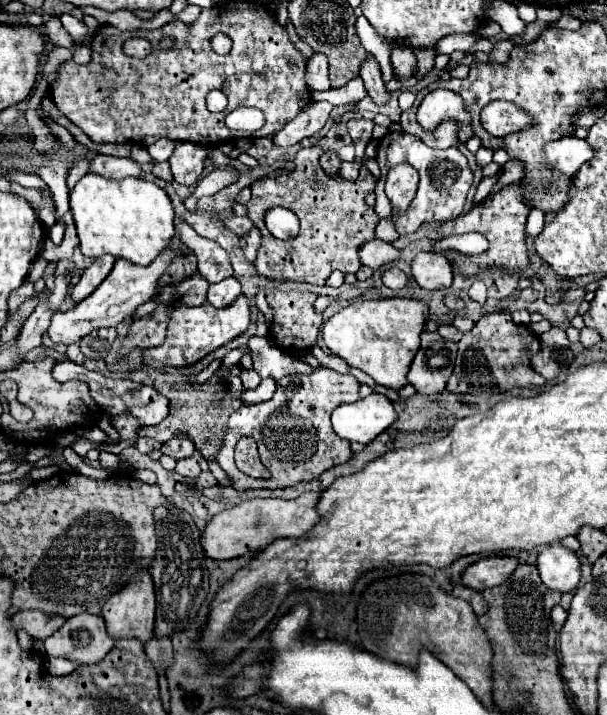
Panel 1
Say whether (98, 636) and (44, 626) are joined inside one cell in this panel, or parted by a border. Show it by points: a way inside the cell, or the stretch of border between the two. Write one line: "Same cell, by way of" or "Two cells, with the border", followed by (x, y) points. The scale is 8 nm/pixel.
Two cells, with the border (43, 642), (50, 635), (52, 635), (52, 633), (55, 633), (58, 629), (60, 629), (60, 627), (64, 625), (64, 623), (67, 621), (67, 618)

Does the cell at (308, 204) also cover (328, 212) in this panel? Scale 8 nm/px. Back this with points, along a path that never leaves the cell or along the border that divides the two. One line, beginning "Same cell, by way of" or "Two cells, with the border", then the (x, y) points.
Same cell, by way of (318, 212)

